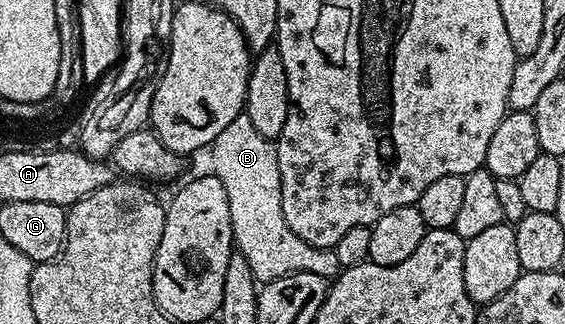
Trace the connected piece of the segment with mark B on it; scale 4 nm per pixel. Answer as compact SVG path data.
M245 112L236 116L220 136L211 142L208 147L208 155L212 165L212 173L218 177L220 184L224 184L224 192L228 192L228 212L232 216L232 228L234 229L234 245L237 253L248 260L248 268L252 268L255 279L265 284L276 280L280 276L288 276L296 272L316 272L316 276L324 276L327 280L338 277L340 267L333 250L318 250L312 244L304 244L292 228L288 228L288 220L284 220L284 208L282 207L282 193L280 192L280 164L278 163L278 148L271 139L260 136L248 120Z

